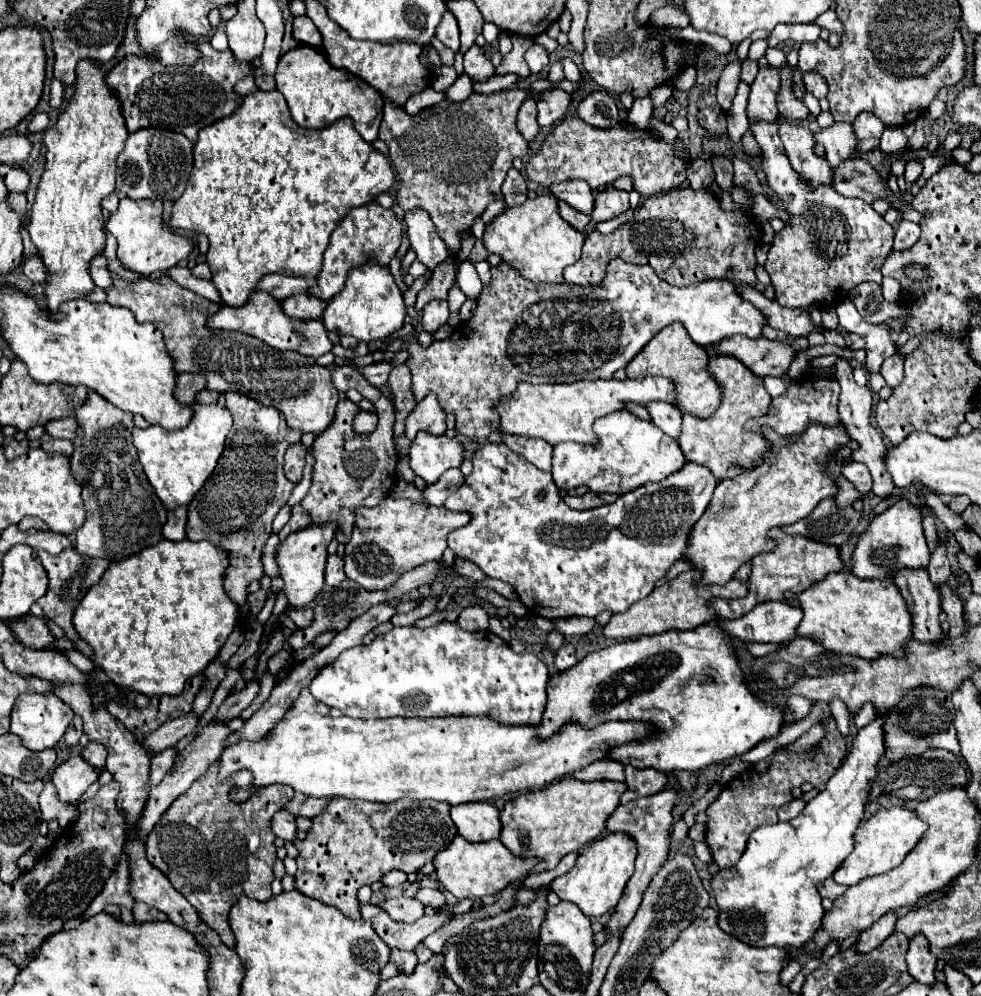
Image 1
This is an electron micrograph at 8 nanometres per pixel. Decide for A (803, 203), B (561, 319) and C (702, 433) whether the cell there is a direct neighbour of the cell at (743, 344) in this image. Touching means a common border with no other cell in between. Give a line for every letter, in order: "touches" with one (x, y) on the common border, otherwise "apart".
A: apart
B: touches (731, 337)
C: touches (738, 359)

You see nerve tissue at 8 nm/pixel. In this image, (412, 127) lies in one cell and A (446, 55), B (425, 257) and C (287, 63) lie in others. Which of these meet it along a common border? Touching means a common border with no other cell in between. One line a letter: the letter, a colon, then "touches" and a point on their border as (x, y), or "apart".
A: apart
B: touches (434, 227)
C: touches (381, 118)

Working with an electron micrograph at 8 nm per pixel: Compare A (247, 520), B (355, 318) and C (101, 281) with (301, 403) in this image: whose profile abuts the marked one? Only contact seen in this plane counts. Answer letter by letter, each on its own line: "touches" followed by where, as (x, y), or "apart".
A: touches (267, 405)
B: apart
C: touches (112, 283)

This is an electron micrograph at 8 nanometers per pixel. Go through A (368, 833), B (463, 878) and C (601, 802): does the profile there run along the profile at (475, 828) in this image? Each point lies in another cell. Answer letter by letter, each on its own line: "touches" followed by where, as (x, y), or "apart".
A: touches (453, 821)
B: touches (476, 842)
C: touches (500, 823)

